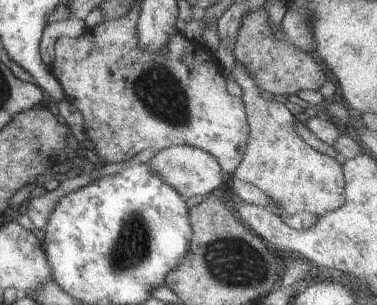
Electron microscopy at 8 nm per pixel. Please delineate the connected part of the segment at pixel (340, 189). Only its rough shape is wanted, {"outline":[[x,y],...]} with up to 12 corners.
{"outline":[[239,62],[250,126],[232,176],[289,214],[320,217],[346,201],[337,158],[293,130],[285,103]]}

